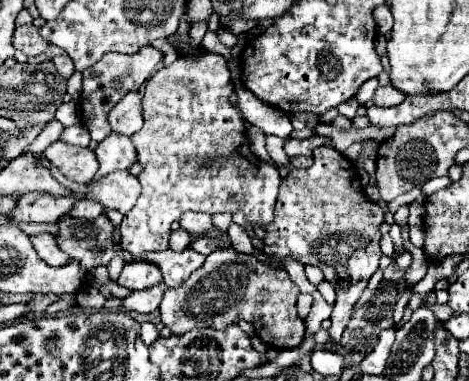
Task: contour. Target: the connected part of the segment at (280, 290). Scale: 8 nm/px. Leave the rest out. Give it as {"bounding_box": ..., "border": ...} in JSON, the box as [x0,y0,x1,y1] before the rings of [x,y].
{"bounding_box":[160,249,304,349],"border":[[[214,249],[206,263],[196,269],[180,287],[172,287],[164,293],[160,303],[162,323],[176,335],[196,327],[224,329],[228,323],[246,319],[254,325],[256,335],[270,347],[288,349],[298,347],[304,339],[304,321],[296,313],[296,299],[300,289],[292,283],[284,269],[274,269],[254,255],[240,253],[236,249]]]}

